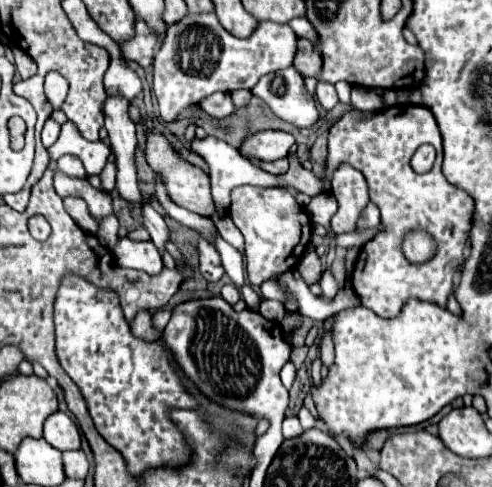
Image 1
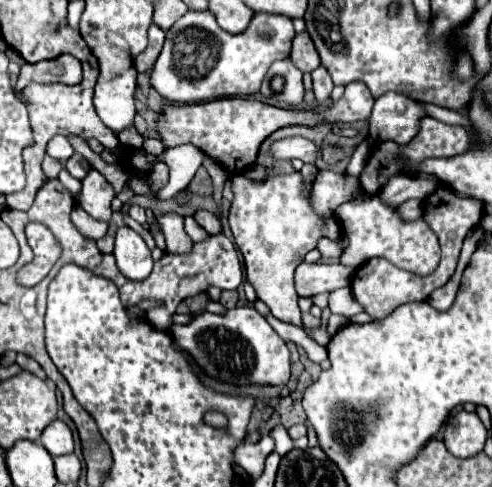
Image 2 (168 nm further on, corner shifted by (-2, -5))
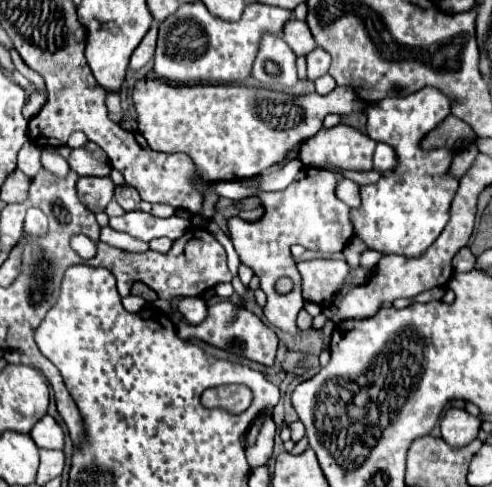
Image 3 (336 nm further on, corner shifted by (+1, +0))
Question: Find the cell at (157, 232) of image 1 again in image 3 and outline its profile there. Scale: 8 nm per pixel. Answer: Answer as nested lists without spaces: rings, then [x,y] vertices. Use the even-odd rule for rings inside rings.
[[[121,185],[121,187],[115,187],[115,201],[125,209],[125,211],[133,211],[139,207],[141,199],[139,199],[139,193],[129,187],[129,185]]]

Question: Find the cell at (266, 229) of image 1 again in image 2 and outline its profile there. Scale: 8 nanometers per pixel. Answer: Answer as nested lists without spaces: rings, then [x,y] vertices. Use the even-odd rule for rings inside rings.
[[[300,172],[270,174],[260,180],[234,176],[230,178],[230,182],[234,200],[228,214],[228,224],[234,234],[234,244],[244,256],[246,280],[254,286],[258,298],[270,308],[274,318],[302,328],[314,342],[318,342],[320,346],[328,346],[330,336],[326,328],[304,328],[298,308],[298,294],[294,292],[296,266],[310,250],[316,248],[320,238],[330,234],[328,220],[322,218],[310,204],[312,186],[302,192],[304,178]]]

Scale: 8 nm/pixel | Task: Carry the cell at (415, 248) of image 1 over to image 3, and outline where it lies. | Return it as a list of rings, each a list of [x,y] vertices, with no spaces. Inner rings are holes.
[[[423,87],[409,95],[385,97],[367,107],[367,135],[375,141],[391,145],[399,159],[395,171],[383,175],[379,183],[363,185],[361,207],[351,209],[353,235],[369,249],[385,255],[393,253],[407,259],[417,259],[443,231],[451,199],[459,187],[459,181],[449,175],[453,151],[423,151],[419,141],[449,113],[451,99],[435,87]]]

